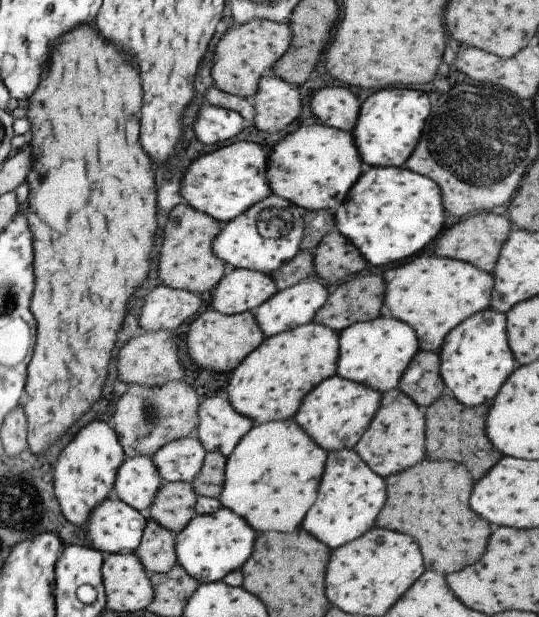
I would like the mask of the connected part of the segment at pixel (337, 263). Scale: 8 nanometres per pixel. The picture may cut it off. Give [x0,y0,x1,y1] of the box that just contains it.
[311,229,368,281]

